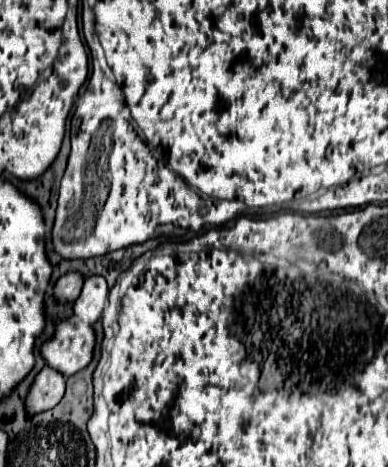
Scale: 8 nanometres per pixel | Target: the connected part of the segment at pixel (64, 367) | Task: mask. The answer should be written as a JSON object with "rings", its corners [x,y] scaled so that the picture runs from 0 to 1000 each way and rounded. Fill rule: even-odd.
{"rings":[[[191,675],[155,687],[139,704],[139,717],[103,743],[103,760],[119,782],[170,807],[216,790],[237,769],[237,752],[242,704]]]}

